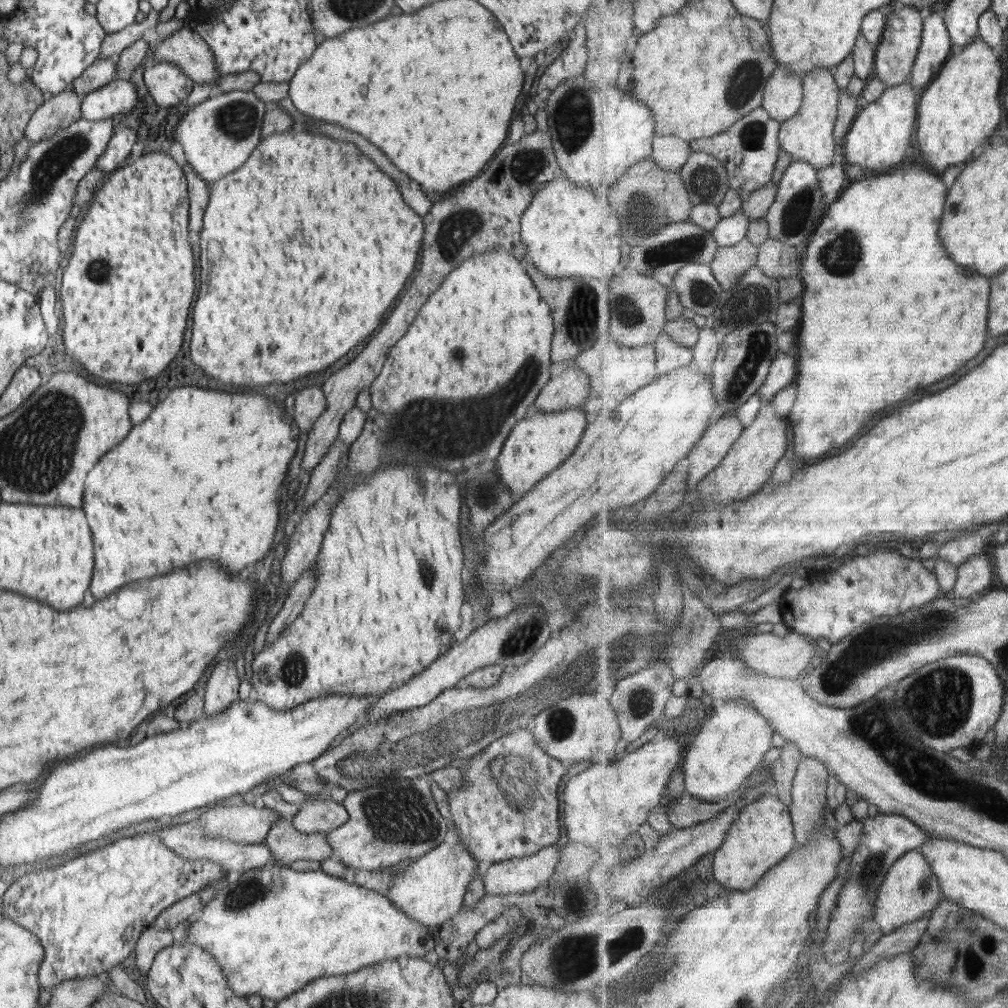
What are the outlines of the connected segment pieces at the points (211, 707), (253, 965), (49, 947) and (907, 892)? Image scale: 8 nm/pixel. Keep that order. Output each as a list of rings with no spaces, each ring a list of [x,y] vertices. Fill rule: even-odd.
[[[234,659],[218,662],[205,688],[205,715],[223,712],[229,704],[239,700],[240,681]]]
[[[275,865],[246,870],[245,872],[234,875],[233,882],[227,883],[224,888],[220,889],[220,892],[200,912],[201,916],[198,918],[192,917],[193,923],[189,926],[187,938],[182,943],[196,943],[205,951],[213,954],[216,962],[228,977],[232,992],[236,996],[247,997],[250,995],[258,995],[262,998],[269,998],[277,1003],[280,1000],[284,1000],[284,997],[296,994],[298,989],[301,989],[305,984],[320,977],[358,972],[364,966],[378,964],[378,962],[384,962],[384,960],[394,960],[399,956],[412,956],[414,958],[424,959],[428,952],[436,948],[438,943],[437,928],[427,927],[416,922],[412,917],[402,912],[394,903],[391,903],[388,895],[385,895],[385,891],[367,889],[360,885],[346,883],[344,879],[328,875],[321,869],[298,872],[289,868],[289,866]]]
[[[154,831],[153,833],[145,834],[132,834],[131,837],[122,838],[113,841],[111,844],[99,847],[94,851],[84,853],[68,862],[57,861],[56,864],[50,864],[52,868],[42,870],[42,872],[34,872],[32,876],[26,874],[22,878],[16,880],[16,884],[12,884],[8,888],[8,892],[4,893],[3,910],[4,914],[8,915],[14,922],[20,924],[24,928],[32,931],[36,935],[45,950],[45,957],[40,965],[39,979],[41,988],[53,988],[64,981],[69,981],[75,978],[84,978],[92,975],[103,975],[110,967],[121,963],[130,953],[135,950],[136,943],[139,936],[156,920],[156,917],[166,910],[168,906],[172,906],[178,900],[186,898],[191,894],[197,893],[201,888],[207,884],[217,882],[220,878],[231,875],[226,872],[219,864],[212,860],[193,860],[190,862],[188,859],[176,854],[167,844],[160,838],[160,835]]]
[[[922,850],[910,851],[896,862],[883,882],[875,918],[886,934],[893,933],[905,924],[915,923],[930,911],[937,909],[945,897],[941,878],[931,860]]]

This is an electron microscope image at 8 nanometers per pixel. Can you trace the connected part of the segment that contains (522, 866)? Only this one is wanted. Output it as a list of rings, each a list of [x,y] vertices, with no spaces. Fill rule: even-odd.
[[[550,845],[528,856],[486,864],[482,875],[486,895],[530,893],[552,878],[562,848]]]

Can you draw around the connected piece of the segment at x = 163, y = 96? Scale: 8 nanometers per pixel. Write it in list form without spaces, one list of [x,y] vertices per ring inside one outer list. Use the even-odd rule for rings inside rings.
[[[162,61],[143,73],[150,95],[163,107],[176,106],[188,98],[194,82],[176,64]]]

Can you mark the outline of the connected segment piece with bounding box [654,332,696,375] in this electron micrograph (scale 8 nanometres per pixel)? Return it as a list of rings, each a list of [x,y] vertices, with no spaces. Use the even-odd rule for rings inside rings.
[[[664,332],[654,344],[659,352],[659,367],[661,374],[670,374],[683,366],[691,366],[694,362],[695,349],[684,346]]]

